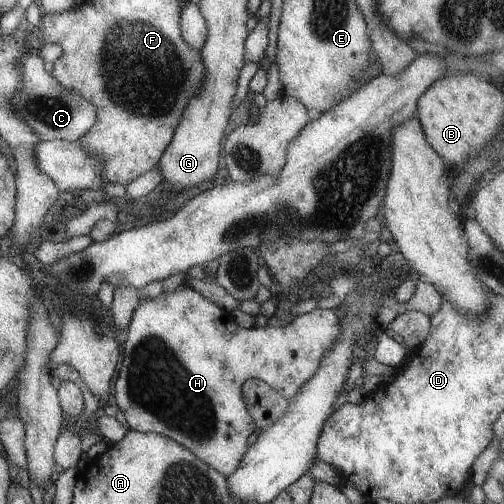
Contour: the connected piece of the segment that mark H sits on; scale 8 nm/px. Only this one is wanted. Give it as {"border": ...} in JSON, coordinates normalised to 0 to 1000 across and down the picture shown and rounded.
{"border":[[[353,565],[339,581],[317,581],[306,595],[278,595],[278,601],[264,617],[256,643],[252,645],[252,667],[244,679],[244,710],[236,738],[232,738],[232,752],[224,758],[224,778],[230,794],[230,806],[240,817],[254,841],[256,851],[280,857],[306,857],[357,881],[363,889],[381,897],[393,911],[399,911],[411,925],[437,937],[444,946],[464,935],[472,925],[474,911],[490,893],[490,865],[502,857],[508,841],[502,837],[500,825],[484,804],[484,794],[478,786],[478,764],[490,752],[510,752],[526,756],[534,770],[550,776],[558,786],[569,794],[595,774],[601,762],[611,756],[635,724],[637,708],[643,706],[645,696],[653,696],[667,681],[669,669],[675,665],[675,651],[671,649],[671,619],[659,613],[627,611],[597,627],[585,629],[575,641],[565,647],[542,649],[538,645],[504,647],[494,653],[474,649],[462,637],[458,621],[448,613],[435,611],[425,601],[407,593],[397,581],[379,571],[379,567]]]}

